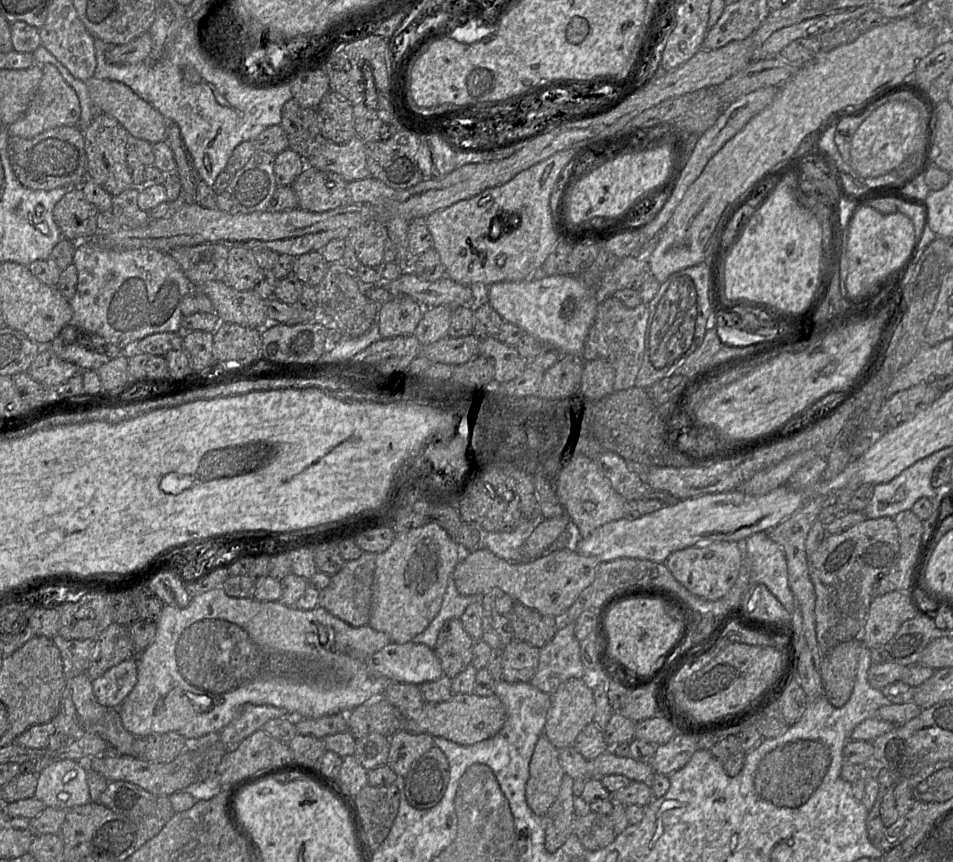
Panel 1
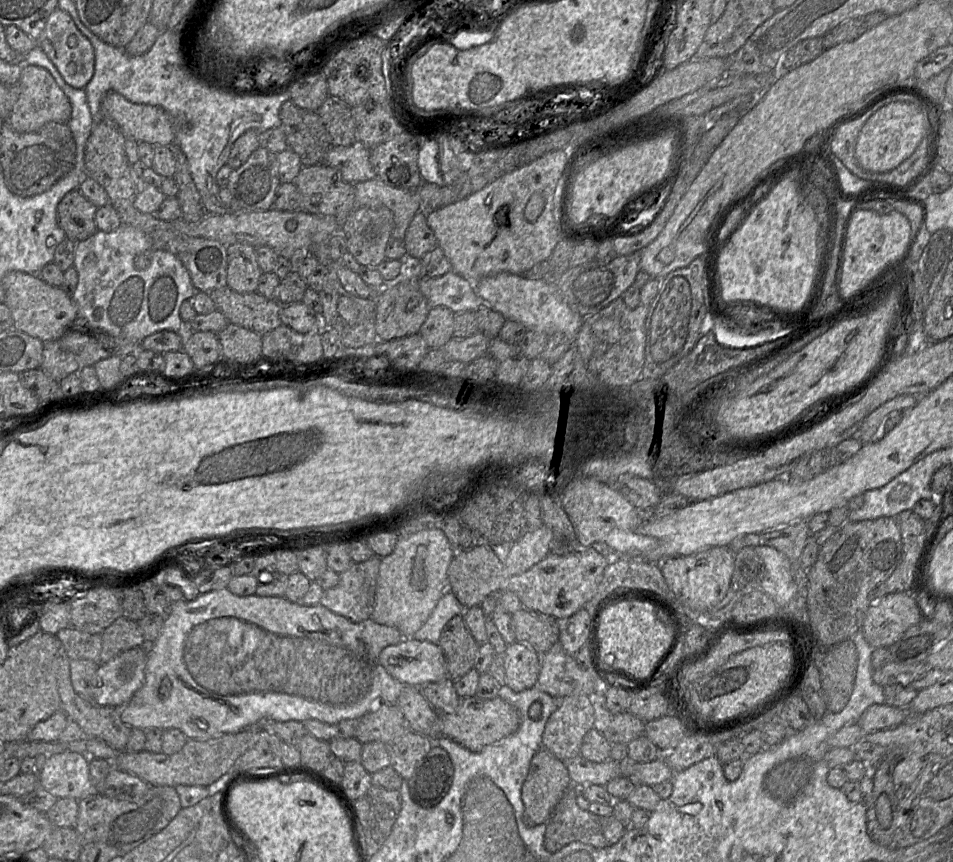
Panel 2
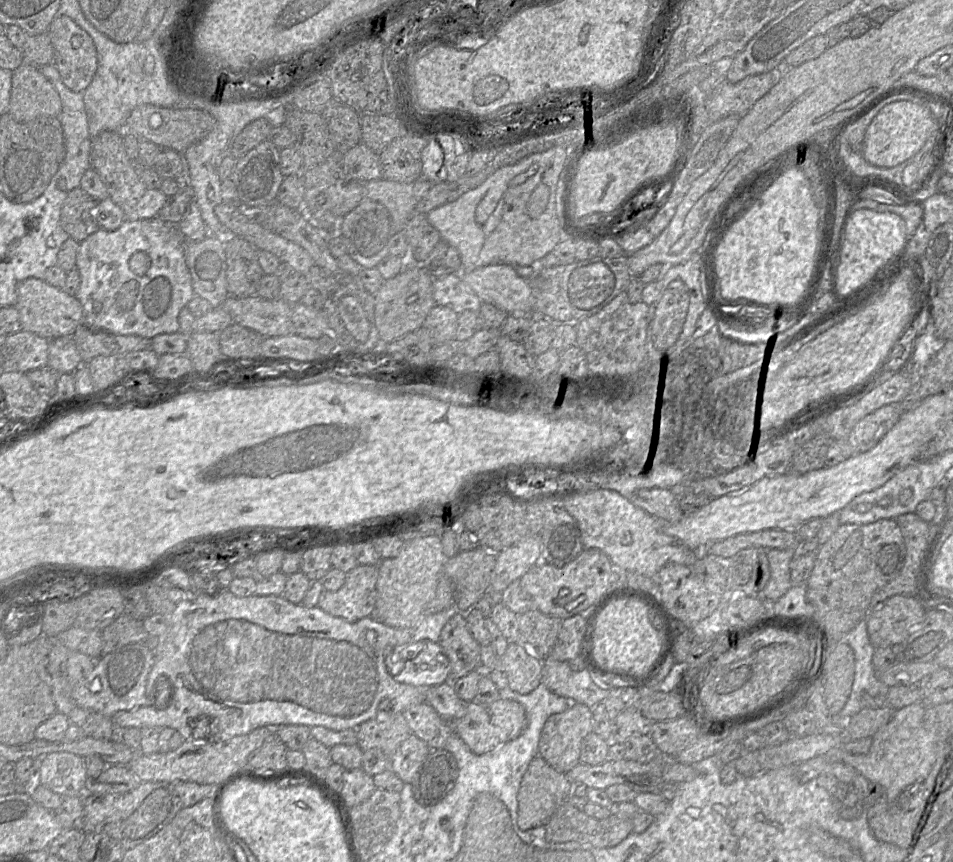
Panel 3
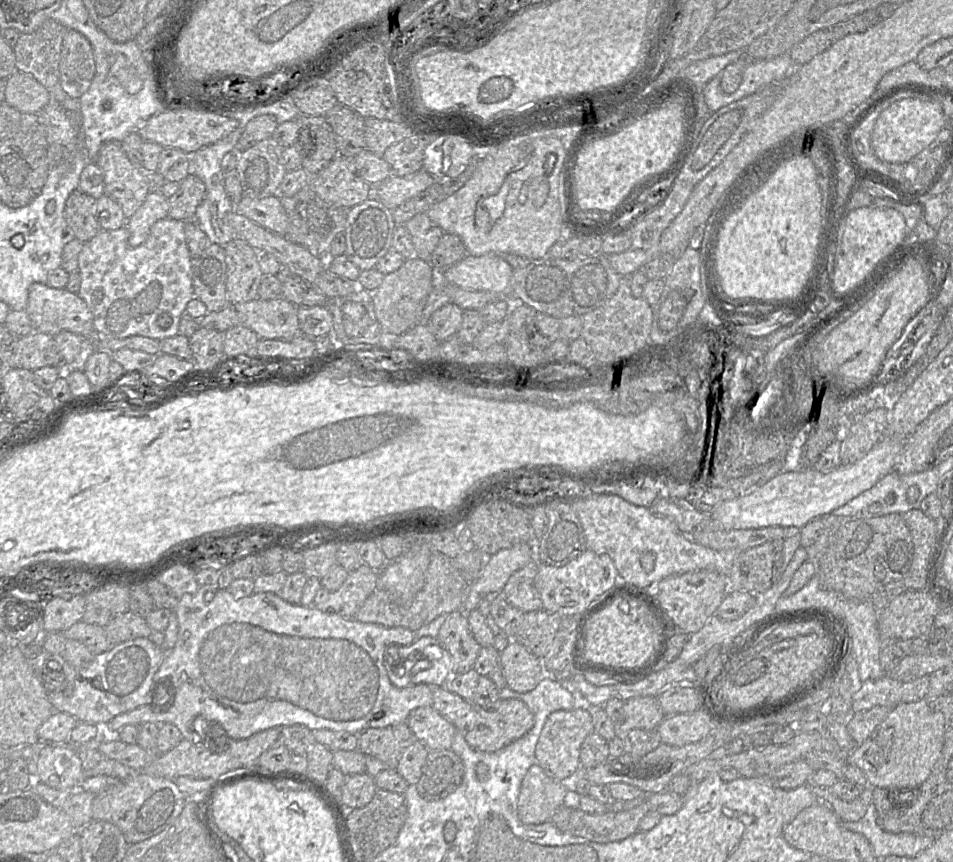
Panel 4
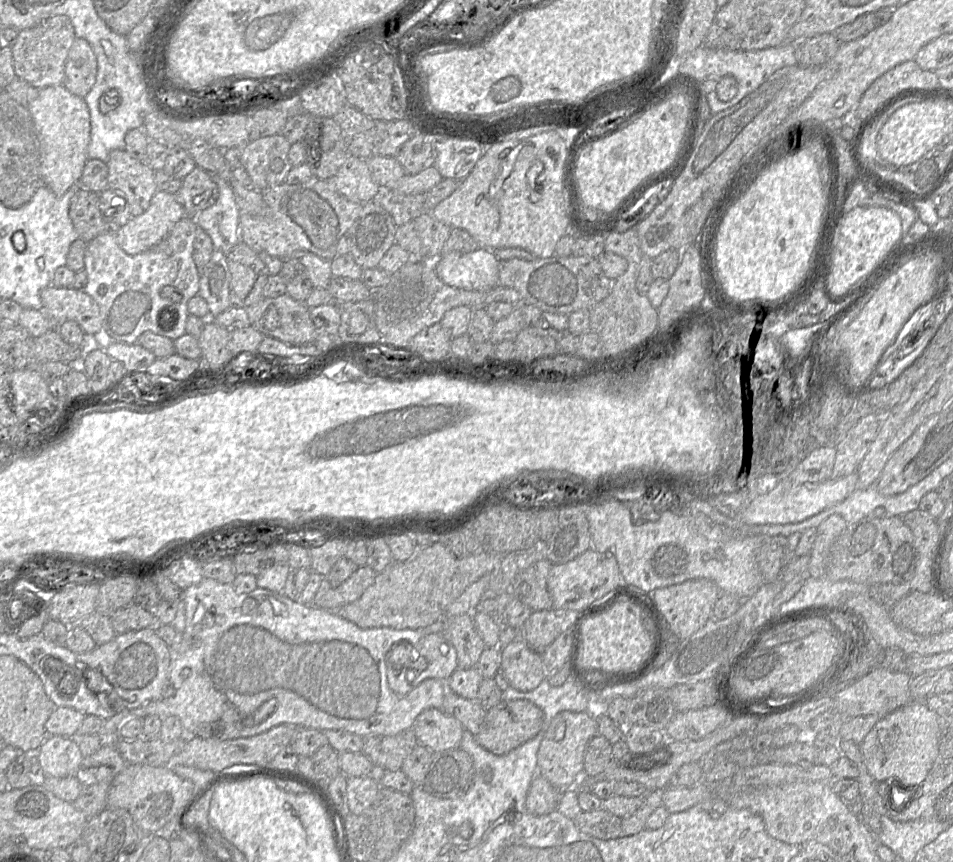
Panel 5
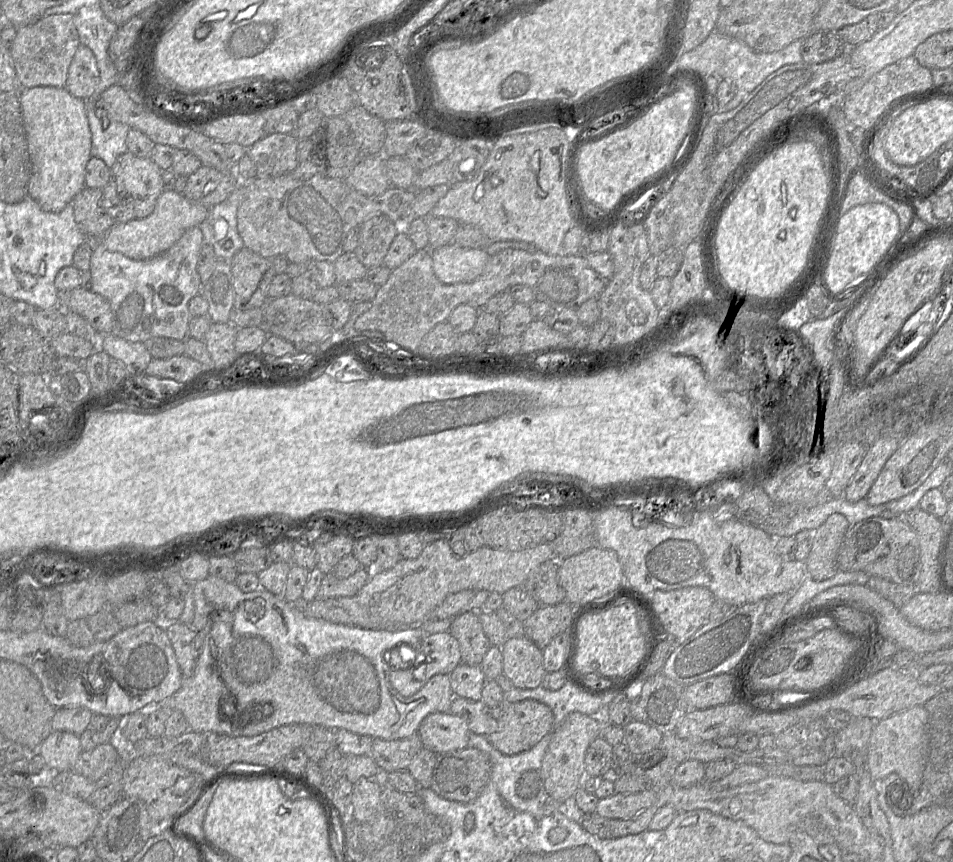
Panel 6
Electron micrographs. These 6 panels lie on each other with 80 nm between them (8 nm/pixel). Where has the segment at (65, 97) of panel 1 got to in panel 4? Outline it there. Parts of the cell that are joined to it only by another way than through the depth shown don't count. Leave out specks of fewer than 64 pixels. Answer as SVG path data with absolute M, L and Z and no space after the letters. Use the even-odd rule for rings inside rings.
M15 70L6 79L5 101L20 112L38 113L50 100L50 91L29 73Z

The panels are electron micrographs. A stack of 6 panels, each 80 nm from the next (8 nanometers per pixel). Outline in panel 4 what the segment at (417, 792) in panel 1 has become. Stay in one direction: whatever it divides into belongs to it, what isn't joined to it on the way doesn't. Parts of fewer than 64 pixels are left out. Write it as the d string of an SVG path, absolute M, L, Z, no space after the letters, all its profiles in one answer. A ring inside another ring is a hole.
M451 749L431 750L416 788L425 800L441 800L460 787L464 775L463 761L455 752Z

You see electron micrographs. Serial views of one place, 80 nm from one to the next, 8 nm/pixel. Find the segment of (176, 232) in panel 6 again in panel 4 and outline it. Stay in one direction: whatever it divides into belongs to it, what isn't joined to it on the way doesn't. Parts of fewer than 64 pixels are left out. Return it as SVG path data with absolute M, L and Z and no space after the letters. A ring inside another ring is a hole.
M149 192L139 209L127 219L129 230L128 245L140 246L149 236L151 226L168 217L169 203L161 193Z

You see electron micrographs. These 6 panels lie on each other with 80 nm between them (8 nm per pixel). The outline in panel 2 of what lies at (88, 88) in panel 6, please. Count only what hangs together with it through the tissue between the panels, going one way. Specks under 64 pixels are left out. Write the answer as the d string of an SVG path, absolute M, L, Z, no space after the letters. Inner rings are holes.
M57 7L48 17L46 25L36 41L68 85L80 89L86 87L95 71L95 50L67 12Z

